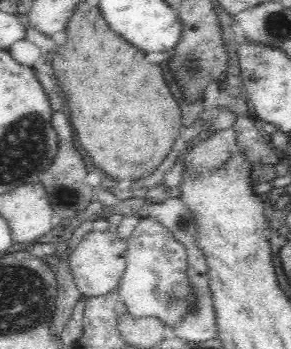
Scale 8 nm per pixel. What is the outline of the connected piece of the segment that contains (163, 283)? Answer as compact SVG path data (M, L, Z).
M155 217L141 218L126 245L127 267L116 289L118 299L134 317L159 317L167 327L172 327L187 313L192 300L185 273L187 247Z

